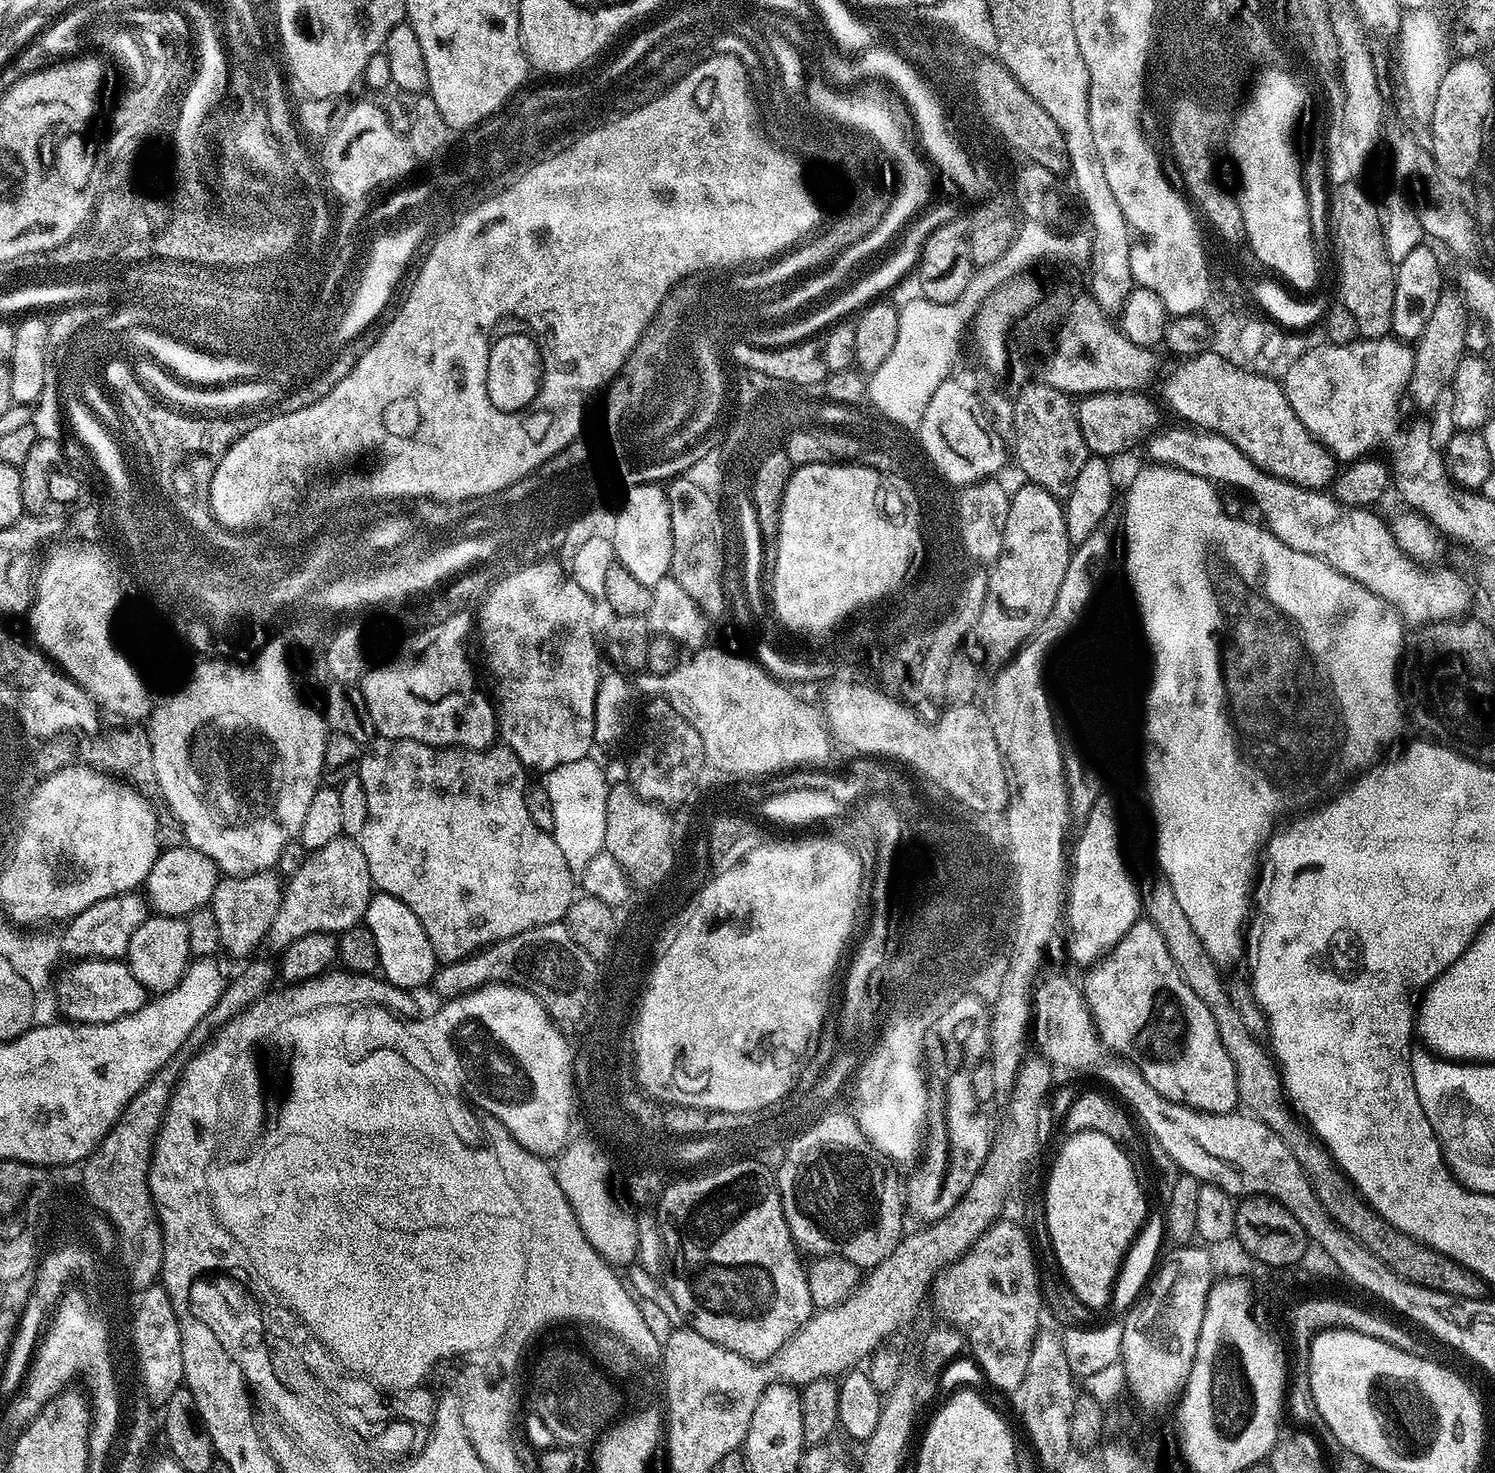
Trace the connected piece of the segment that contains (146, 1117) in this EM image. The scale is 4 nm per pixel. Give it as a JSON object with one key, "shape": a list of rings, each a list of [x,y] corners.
{"shape":[[[207,1016],[203,1017],[190,1030],[174,1058],[156,1072],[152,1081],[124,1107],[118,1122],[82,1164],[82,1183],[102,1202],[107,1203],[112,1216],[120,1222],[126,1239],[130,1241],[133,1254],[137,1256],[136,1280],[143,1281],[148,1287],[157,1283],[164,1271],[164,1230],[158,1215],[158,1205],[152,1199],[152,1190],[148,1185],[152,1152],[186,1063],[189,1063],[219,1030],[216,1024],[208,1024]]]}

